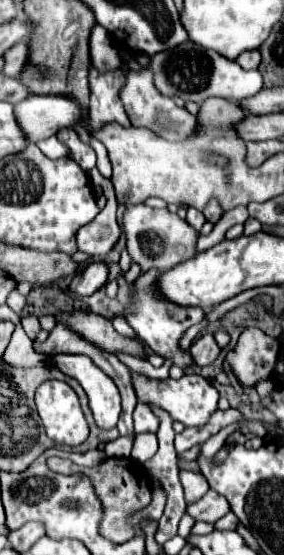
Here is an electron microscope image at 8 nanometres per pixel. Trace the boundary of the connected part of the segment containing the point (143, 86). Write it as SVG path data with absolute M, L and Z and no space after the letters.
M148 68L142 70L128 70L124 78L124 86L120 90L120 98L124 104L124 110L132 122L132 126L144 126L154 130L158 136L168 140L184 140L192 130L196 128L196 118L186 110L174 104L174 100L164 98L160 90L156 90L154 74Z

